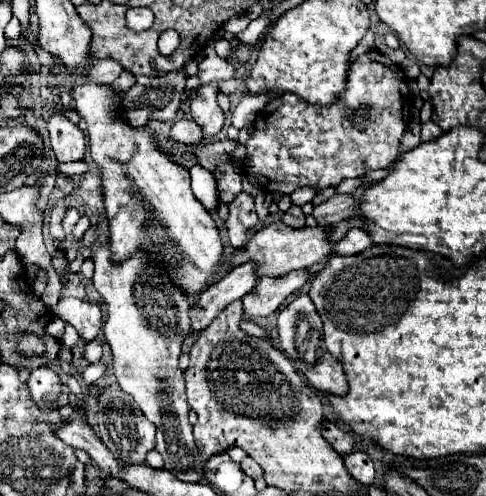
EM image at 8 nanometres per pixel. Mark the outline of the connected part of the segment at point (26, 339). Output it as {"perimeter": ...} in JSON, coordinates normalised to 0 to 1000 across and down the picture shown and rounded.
{"perimeter":[[[51,669],[39,690],[35,690],[35,710],[51,722],[72,722],[72,718],[84,718],[93,706],[88,706],[88,685],[80,685],[80,677],[68,669]]]}

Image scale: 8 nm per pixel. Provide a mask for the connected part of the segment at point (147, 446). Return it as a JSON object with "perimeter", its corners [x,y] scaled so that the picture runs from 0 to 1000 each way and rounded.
{"perimeter":[[[245,774],[224,778],[204,802],[200,871],[208,879],[208,891],[233,911],[237,927],[245,927],[249,940],[298,935],[302,915],[319,903],[319,863],[315,863],[315,855],[307,855],[307,847],[298,847],[298,839],[286,831],[274,802],[257,790],[249,790]]]}

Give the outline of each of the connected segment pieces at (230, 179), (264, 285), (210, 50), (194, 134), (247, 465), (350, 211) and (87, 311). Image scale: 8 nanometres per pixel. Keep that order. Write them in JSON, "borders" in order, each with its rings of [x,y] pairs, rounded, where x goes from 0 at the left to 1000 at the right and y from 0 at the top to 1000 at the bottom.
{"borders":[[[[479,327],[451,331],[438,351],[447,355],[447,391],[451,411],[471,411],[496,387],[496,351],[484,347]]],[[[619,544],[619,548],[595,548],[562,565],[529,569],[525,581],[500,601],[500,633],[508,641],[529,641],[570,629],[582,605],[595,601],[603,589],[611,589],[632,569],[632,560],[636,552]]],[[[447,67],[422,95],[420,103],[426,117],[409,129],[409,165],[414,169],[471,161],[484,149],[484,133],[475,125],[467,125],[463,117],[451,117],[440,101],[440,85],[451,79],[457,75]]],[[[364,242],[348,262],[348,278],[368,290],[401,290],[414,286],[418,274],[414,262],[393,242]]],[[[504,923],[500,931],[496,931],[496,944],[500,944],[500,952],[508,956],[508,960],[516,960],[521,968],[529,968],[533,960],[541,960],[541,952],[537,952],[537,944],[525,935],[525,927],[521,923]]],[[[689,391],[677,403],[648,415],[640,431],[656,456],[685,456],[710,440],[722,440],[730,431],[730,419],[735,403],[722,391]]],[[[132,599],[113,617],[113,637],[146,653],[171,690],[187,690],[208,669],[212,647],[208,617],[191,609],[165,607],[154,599]]]]}

